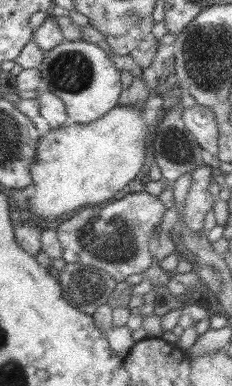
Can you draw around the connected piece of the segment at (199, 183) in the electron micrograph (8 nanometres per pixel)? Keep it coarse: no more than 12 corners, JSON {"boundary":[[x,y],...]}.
{"boundary":[[213,167],[191,172],[191,186],[181,210],[183,223],[203,230],[215,198],[209,193]]}

